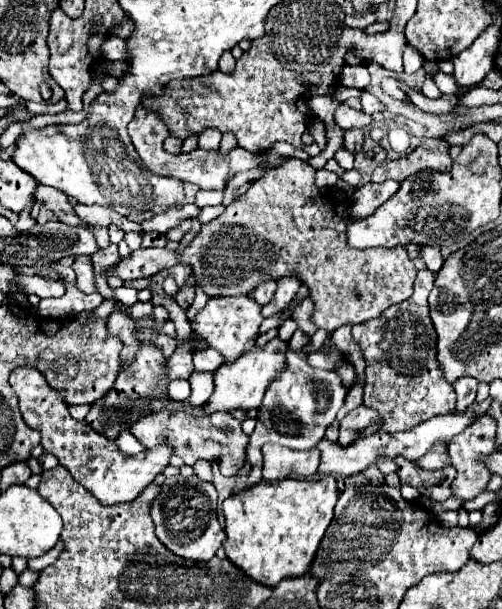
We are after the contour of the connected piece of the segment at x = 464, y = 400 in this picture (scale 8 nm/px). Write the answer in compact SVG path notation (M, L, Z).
M464 377L460 381L456 381L454 385L456 389L456 413L464 413L472 403L474 403L474 397L476 397L476 389L478 389L478 381L474 377Z

